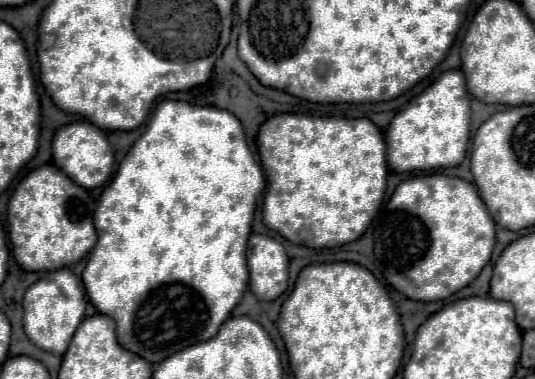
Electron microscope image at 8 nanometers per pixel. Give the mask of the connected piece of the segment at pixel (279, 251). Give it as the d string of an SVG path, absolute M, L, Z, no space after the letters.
M252 234L248 240L250 290L260 300L276 300L288 288L288 256L284 246L262 234Z

